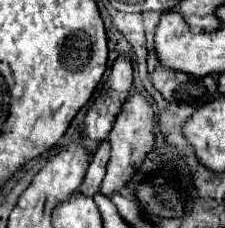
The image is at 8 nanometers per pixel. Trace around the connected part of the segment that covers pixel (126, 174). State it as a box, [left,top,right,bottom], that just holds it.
[100,93,154,197]

